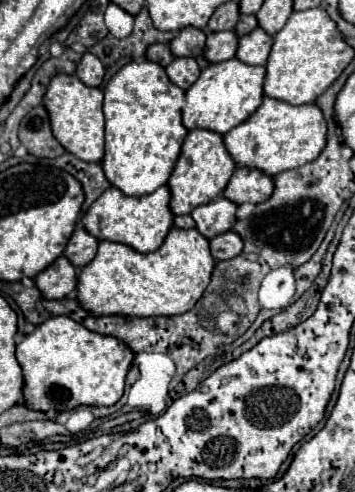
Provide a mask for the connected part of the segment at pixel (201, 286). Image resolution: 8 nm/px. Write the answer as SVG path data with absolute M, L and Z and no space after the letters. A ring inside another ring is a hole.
M171 228L163 246L155 252L141 254L127 244L119 242L99 242L97 256L89 262L79 274L79 304L95 316L121 314L121 316L175 316L189 312L203 296L205 288L211 282L211 274L215 268L215 260L211 256L209 240L197 230Z

